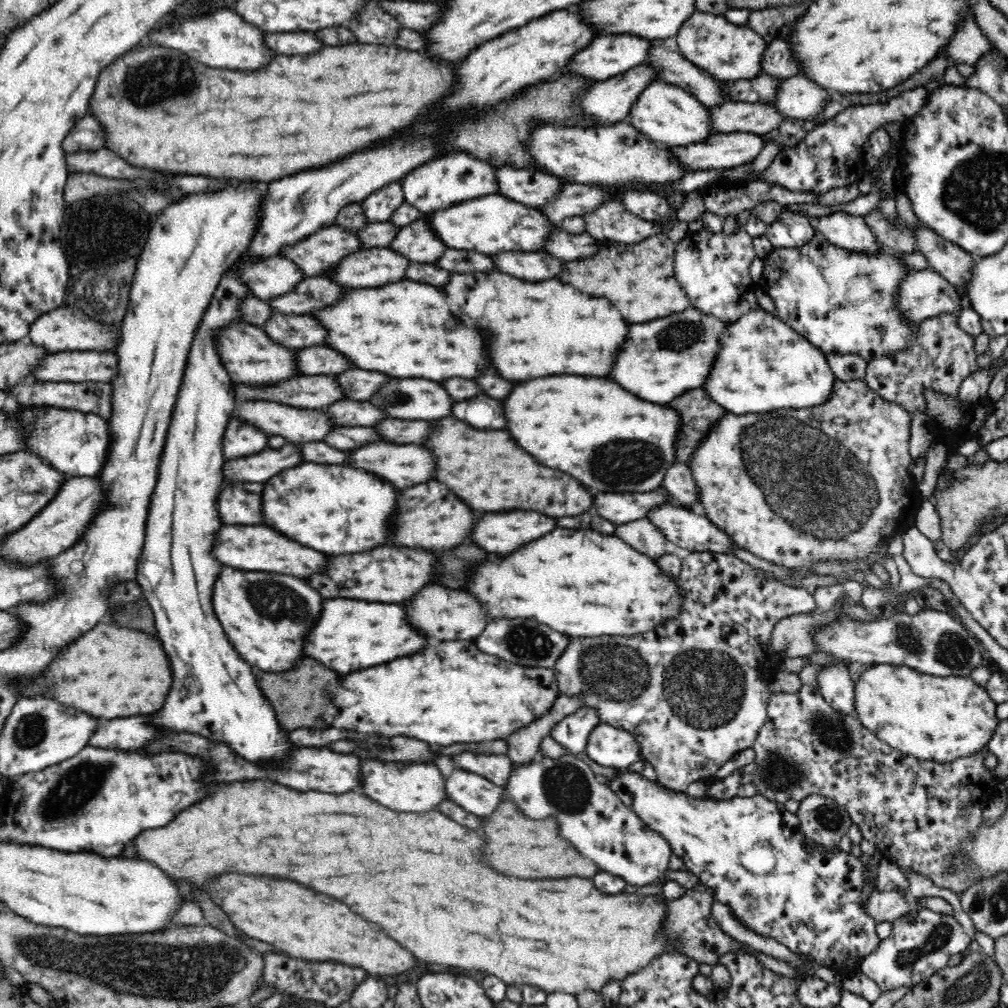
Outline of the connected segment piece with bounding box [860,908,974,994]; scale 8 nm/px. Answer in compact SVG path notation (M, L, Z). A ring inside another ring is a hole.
M928 908L912 910L892 922L890 936L884 938L878 948L864 958L860 970L882 988L882 994L888 994L896 992L898 988L918 986L922 980L928 980L930 976L936 976L936 972L948 968L950 956L968 954L972 948L972 940L964 934L954 916L938 914Z

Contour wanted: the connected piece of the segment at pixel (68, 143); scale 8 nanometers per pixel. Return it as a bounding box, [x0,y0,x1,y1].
[64,114,106,154]

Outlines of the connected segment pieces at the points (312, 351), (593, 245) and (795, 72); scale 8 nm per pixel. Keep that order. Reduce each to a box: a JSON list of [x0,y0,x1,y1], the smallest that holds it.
[[296,346,354,376],[546,228,602,264],[764,40,806,80]]

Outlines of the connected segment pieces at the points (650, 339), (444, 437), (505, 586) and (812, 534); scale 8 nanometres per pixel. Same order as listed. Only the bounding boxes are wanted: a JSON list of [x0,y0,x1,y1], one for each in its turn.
[[612,308,734,404],[426,420,596,518],[470,528,686,638],[692,380,922,578]]

